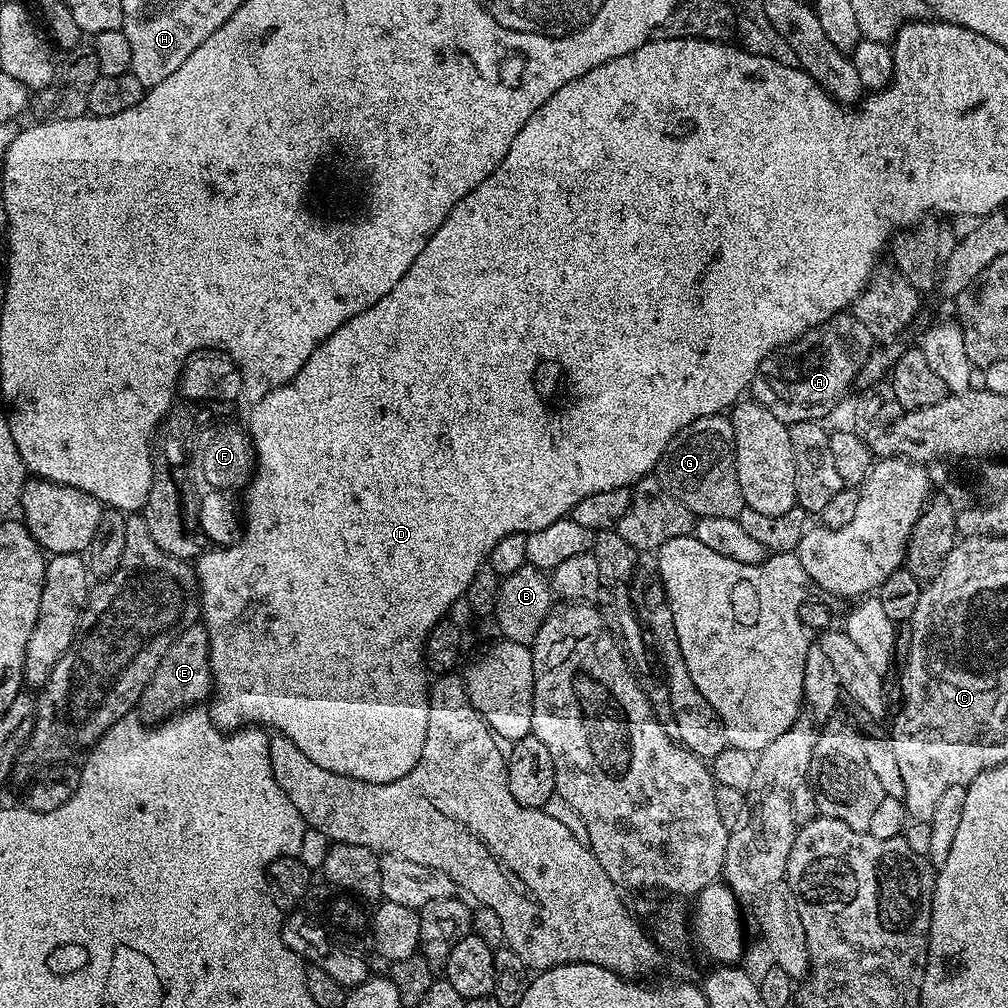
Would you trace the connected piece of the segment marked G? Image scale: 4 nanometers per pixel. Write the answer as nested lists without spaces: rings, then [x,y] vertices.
[[[727,415],[700,416],[673,436],[656,463],[654,475],[697,517],[739,517],[746,507],[736,477],[736,435]]]

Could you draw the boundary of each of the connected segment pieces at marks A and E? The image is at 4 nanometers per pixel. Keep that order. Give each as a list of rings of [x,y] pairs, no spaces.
[[[834,316],[827,324],[809,328],[787,345],[786,350],[773,352],[763,365],[762,374],[752,381],[751,395],[783,424],[797,424],[803,420],[823,421],[828,411],[849,395],[851,388],[848,387],[852,380],[854,384],[859,377],[861,368],[873,351],[874,337],[856,316]]]
[[[197,622],[189,624],[182,630],[182,634],[178,634],[178,638],[174,638],[170,650],[166,650],[158,670],[154,670],[150,682],[144,688],[144,693],[140,695],[138,708],[149,716],[147,717],[149,721],[164,722],[169,716],[183,709],[207,701],[212,691],[208,631],[204,629],[203,623]]]

